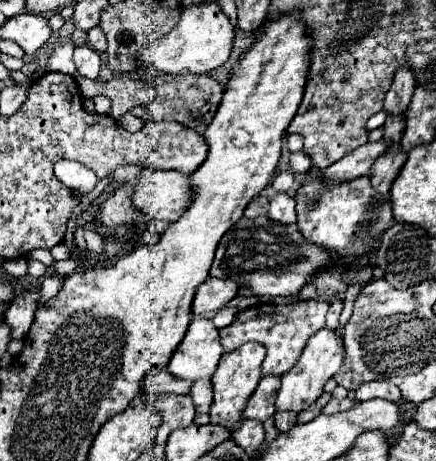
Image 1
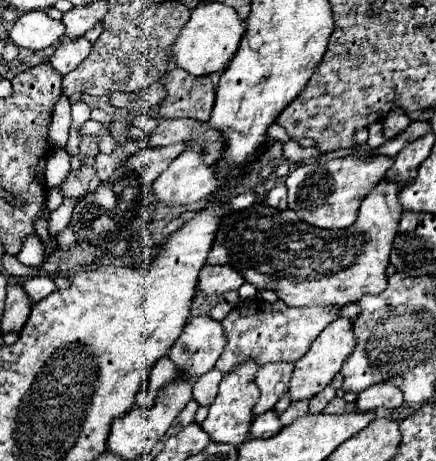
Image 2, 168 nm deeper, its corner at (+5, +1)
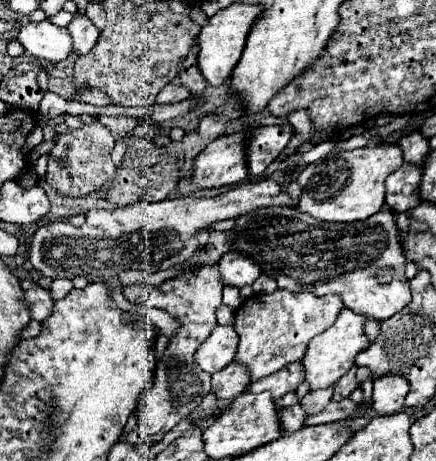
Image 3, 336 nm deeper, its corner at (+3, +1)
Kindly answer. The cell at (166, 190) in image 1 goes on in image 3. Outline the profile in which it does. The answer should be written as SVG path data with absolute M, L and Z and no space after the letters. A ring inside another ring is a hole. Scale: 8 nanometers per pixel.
M222 134L212 140L196 158L192 160L192 178L190 186L194 190L220 190L230 188L242 182L246 172L246 158L244 158L244 140L246 134Z

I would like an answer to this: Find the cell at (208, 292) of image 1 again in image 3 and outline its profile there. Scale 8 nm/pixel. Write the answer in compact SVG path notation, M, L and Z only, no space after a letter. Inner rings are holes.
M234 250L220 258L218 272L222 276L224 286L236 286L236 288L252 284L262 274L258 264L250 262L250 258L242 256L240 252L234 252Z

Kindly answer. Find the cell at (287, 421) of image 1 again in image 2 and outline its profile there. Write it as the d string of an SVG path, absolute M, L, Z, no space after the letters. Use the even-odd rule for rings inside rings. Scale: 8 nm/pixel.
M308 400L292 402L292 404L288 406L288 410L280 414L280 416L282 416L280 420L282 420L284 426L288 426L288 424L292 424L296 418L302 418L302 416L306 416L306 414L308 414Z

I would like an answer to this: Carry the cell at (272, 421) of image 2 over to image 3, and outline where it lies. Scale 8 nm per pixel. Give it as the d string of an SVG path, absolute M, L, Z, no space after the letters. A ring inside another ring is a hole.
M294 392L282 396L280 400L276 400L276 412L278 412L278 422L284 434L294 434L302 428L304 424L304 412L300 408L300 402L296 398ZM288 406L288 408L286 408Z

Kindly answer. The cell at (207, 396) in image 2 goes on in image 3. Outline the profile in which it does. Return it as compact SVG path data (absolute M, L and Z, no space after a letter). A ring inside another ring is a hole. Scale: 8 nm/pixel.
M232 362L226 368L222 368L222 372L212 374L212 394L218 400L230 402L234 400L234 396L238 396L240 392L246 390L248 386L248 372L244 366Z

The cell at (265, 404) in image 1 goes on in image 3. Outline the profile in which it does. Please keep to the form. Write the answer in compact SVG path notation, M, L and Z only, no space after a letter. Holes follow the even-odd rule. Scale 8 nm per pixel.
M294 362L294 364L288 364L286 368L266 376L264 380L256 380L250 384L250 392L258 394L258 392L264 392L268 390L272 394L274 400L282 398L286 392L292 392L296 390L300 384L304 382L304 366L300 362Z

